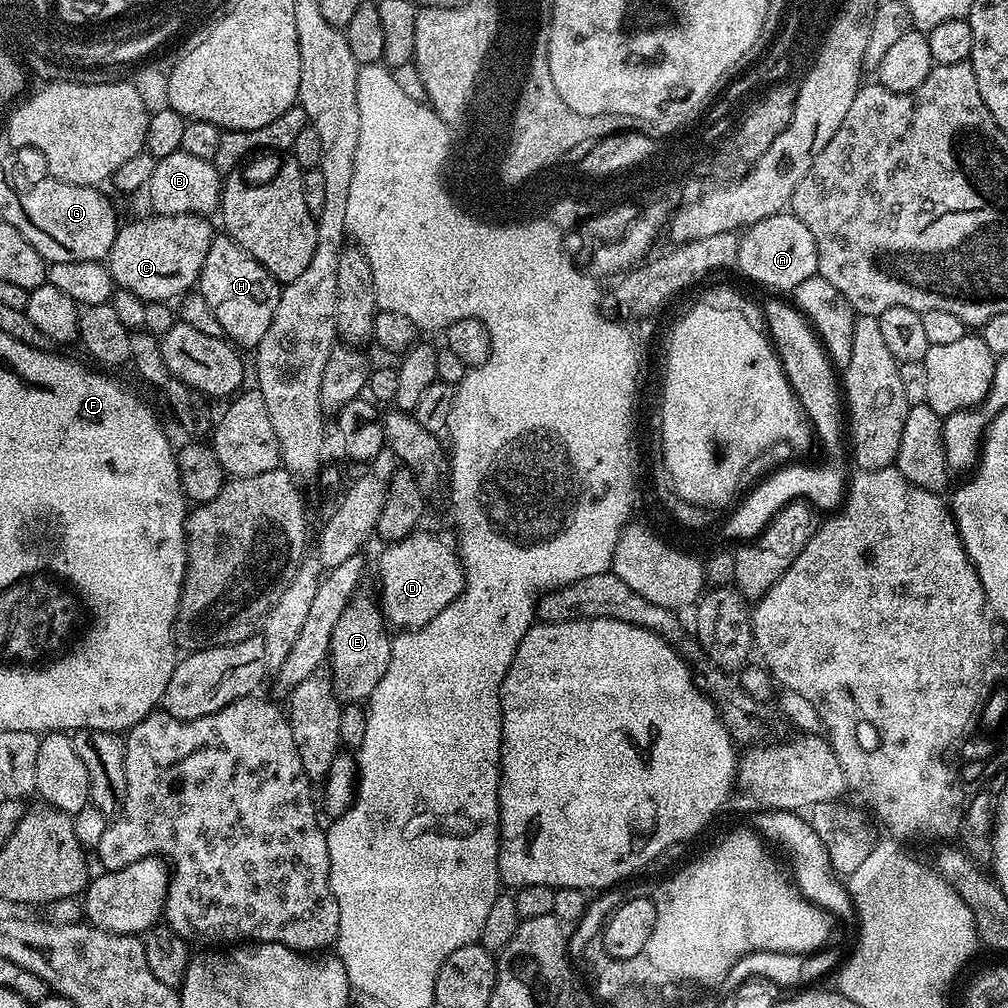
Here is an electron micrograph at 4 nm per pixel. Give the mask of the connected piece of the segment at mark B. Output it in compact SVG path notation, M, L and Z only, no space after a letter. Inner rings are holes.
M178 151L166 154L166 158L157 160L154 175L146 189L148 204L157 216L173 216L174 214L194 214L208 216L220 207L222 195L222 173L216 169L215 163L202 158L194 158L194 154Z

